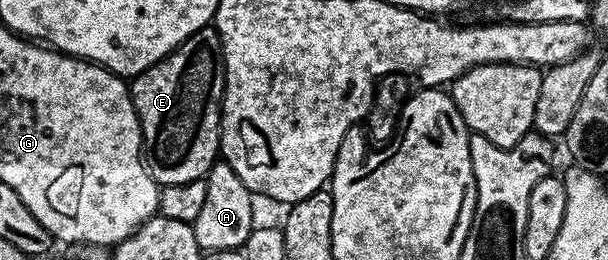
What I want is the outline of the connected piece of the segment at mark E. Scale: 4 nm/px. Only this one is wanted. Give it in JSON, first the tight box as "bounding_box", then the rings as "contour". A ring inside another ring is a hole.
{"bounding_box":[130,28,224,187],"contour":[[[215,28],[198,30],[167,57],[136,74],[130,92],[140,120],[144,165],[156,184],[163,187],[207,177],[208,168],[216,164],[220,153],[220,107],[224,103],[224,52]]]}

